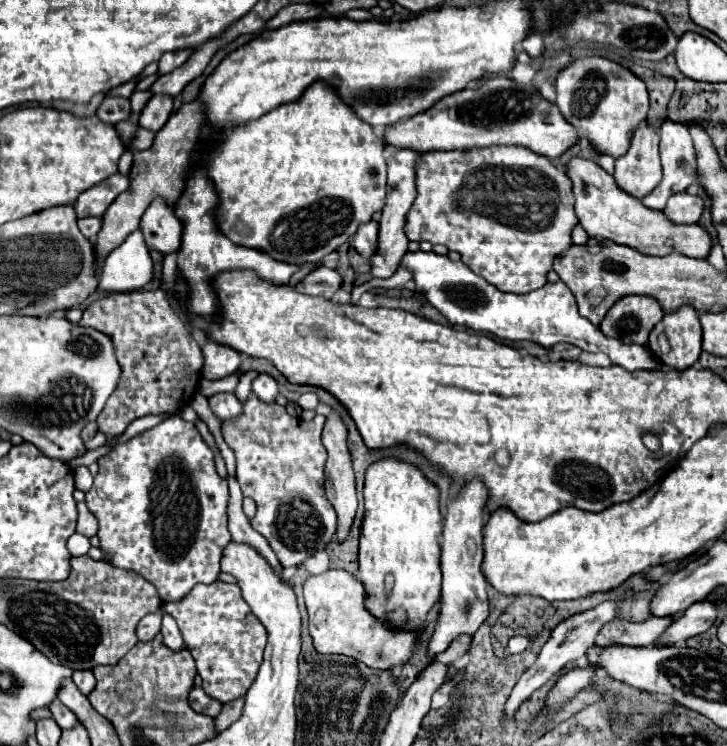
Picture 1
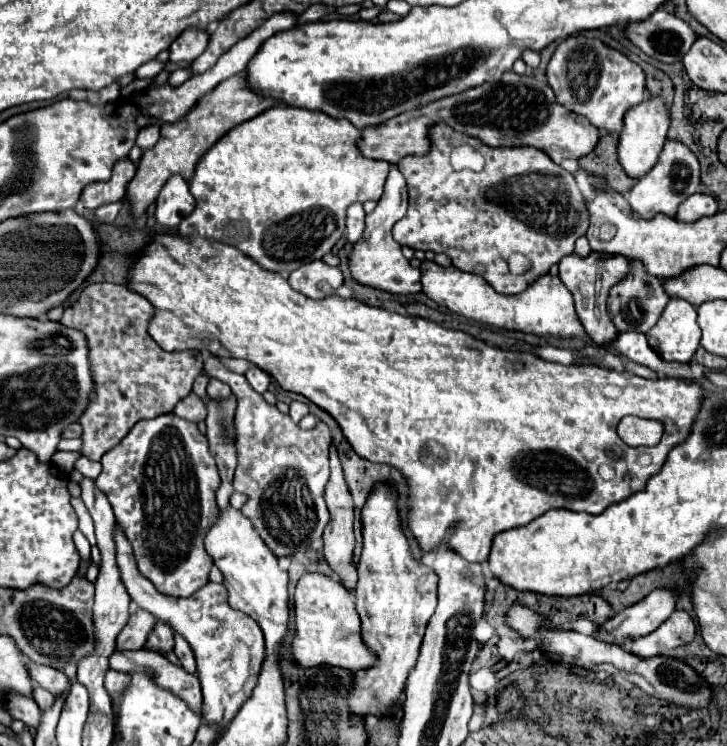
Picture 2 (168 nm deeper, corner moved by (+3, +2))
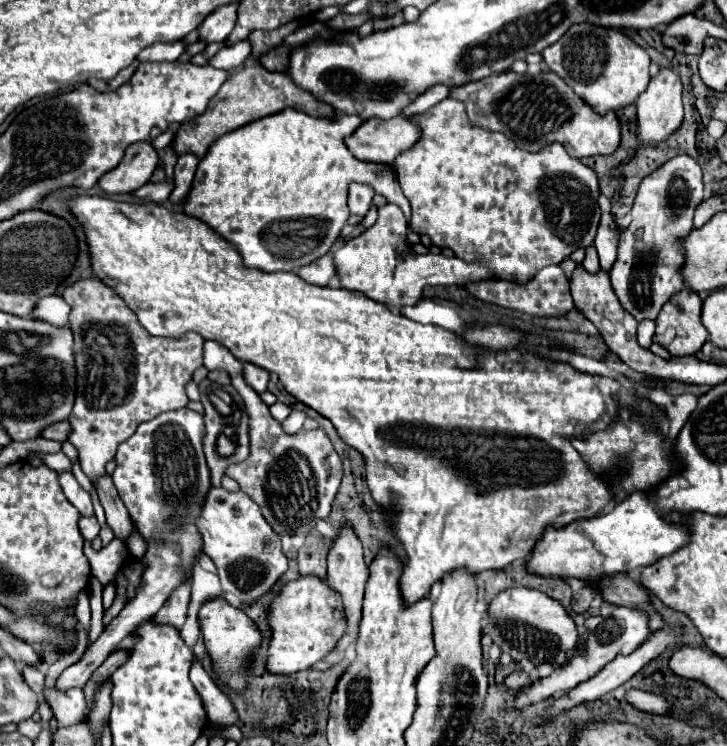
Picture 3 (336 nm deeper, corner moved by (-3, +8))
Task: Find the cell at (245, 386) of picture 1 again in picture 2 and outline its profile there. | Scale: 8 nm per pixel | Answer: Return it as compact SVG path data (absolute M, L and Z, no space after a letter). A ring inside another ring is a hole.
M231 394L229 398L217 402L207 402L207 438L209 450L217 462L221 474L221 486L217 490L217 506L219 510L229 510L229 498L233 494L233 470L237 466L237 456L233 450L233 414L235 414L237 398Z

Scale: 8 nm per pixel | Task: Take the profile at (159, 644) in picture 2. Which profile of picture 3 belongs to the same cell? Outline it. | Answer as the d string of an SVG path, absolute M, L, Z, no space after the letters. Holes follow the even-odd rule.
M191 576L171 592L171 596L167 598L167 602L163 604L163 608L157 612L157 616L153 620L181 628L187 618L189 596L191 596Z

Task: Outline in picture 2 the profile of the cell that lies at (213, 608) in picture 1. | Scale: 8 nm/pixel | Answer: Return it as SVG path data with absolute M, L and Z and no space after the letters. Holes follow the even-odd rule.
M117 526L117 566L121 566L121 580L125 582L125 588L129 590L133 602L139 608L151 612L157 620L167 622L177 634L181 634L189 642L195 654L197 678L203 690L203 716L207 722L219 724L223 730L257 686L259 670L265 656L261 628L257 626L257 622L253 622L253 618L229 606L227 602L229 594L223 584L209 582L189 598L175 598L161 594L137 570L133 562L133 550L129 542L125 542L125 534L121 534L119 526Z

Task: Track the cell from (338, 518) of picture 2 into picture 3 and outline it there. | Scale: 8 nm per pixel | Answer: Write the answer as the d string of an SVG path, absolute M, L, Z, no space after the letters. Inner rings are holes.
M343 526L339 532L339 538L335 540L335 544L329 550L327 556L327 586L333 588L335 592L341 594L343 598L343 606L345 606L345 620L347 620L347 630L343 634L343 638L337 642L337 646L323 658L323 662L327 664L337 664L339 660L343 660L343 652L349 644L353 644L357 640L357 626L361 620L361 604L363 604L363 590L369 578L369 568L363 560L363 548L361 544L355 540L355 532L349 530L349 526Z

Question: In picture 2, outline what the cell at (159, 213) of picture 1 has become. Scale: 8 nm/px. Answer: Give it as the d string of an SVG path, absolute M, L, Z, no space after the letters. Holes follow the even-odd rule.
M171 178L159 192L155 202L155 220L163 228L177 228L191 214L195 198L189 194L189 184L183 178Z

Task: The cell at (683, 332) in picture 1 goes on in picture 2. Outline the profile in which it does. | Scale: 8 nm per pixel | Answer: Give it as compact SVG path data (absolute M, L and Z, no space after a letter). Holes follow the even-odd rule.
M671 298L659 322L649 330L655 342L653 348L667 362L691 362L699 348L701 328L697 324L697 310L679 298Z

